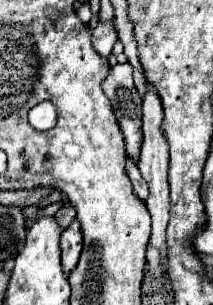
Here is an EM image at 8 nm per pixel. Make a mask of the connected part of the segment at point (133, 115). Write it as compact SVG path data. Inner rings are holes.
M128 62L112 66L102 88L110 98L120 122L126 154L136 162L140 158L142 144L142 100L132 80L132 66Z

